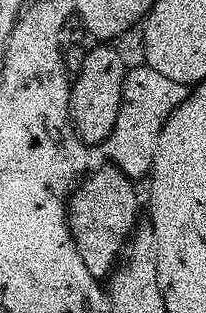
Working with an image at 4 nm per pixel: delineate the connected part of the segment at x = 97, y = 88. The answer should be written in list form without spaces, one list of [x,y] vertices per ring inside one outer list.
[[[96,45],[86,50],[86,62],[82,73],[78,73],[70,83],[70,105],[68,118],[72,121],[72,130],[77,139],[89,145],[102,145],[110,137],[118,121],[122,97],[126,93],[126,70],[124,59],[112,45]]]

